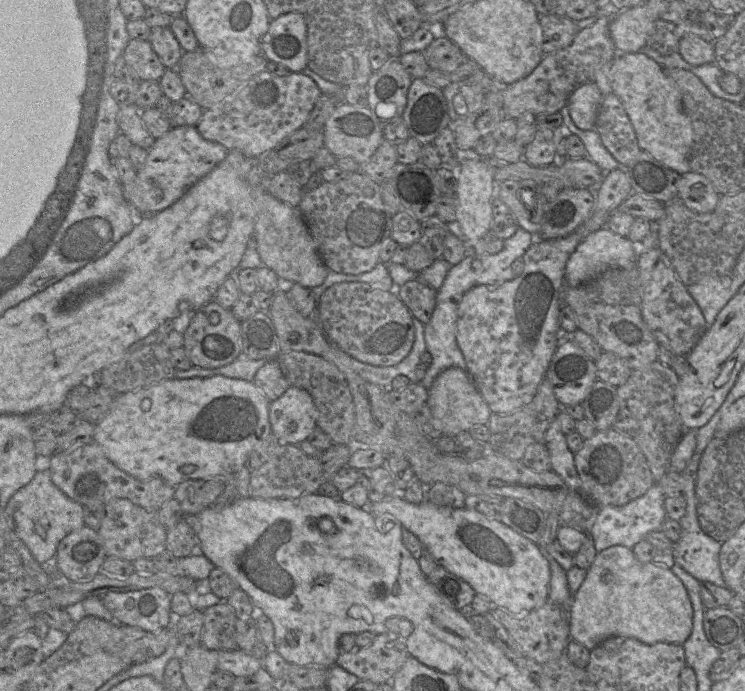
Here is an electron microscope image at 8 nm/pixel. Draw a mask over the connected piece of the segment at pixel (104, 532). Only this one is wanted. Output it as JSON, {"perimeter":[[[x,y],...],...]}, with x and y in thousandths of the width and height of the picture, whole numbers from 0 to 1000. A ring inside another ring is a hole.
{"perimeter":[[[154,721],[141,731],[141,745],[130,770],[144,806],[158,806],[174,813],[203,809],[223,795],[224,768],[211,741],[201,741],[172,722]]]}

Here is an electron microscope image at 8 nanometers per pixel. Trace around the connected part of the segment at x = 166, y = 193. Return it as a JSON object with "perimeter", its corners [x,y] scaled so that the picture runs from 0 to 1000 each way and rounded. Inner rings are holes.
{"perimeter":[[[263,182],[231,184],[199,217],[196,234],[184,247],[181,262],[164,268],[166,287],[185,311],[215,307],[243,288],[305,224],[306,217],[299,210],[274,201]]]}

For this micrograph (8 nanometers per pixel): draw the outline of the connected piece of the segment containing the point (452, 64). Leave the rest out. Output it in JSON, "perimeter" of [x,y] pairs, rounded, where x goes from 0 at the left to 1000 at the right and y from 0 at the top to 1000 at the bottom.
{"perimeter":[[[597,52],[583,56],[568,77],[579,100],[597,107],[609,106],[624,87],[630,85]]]}

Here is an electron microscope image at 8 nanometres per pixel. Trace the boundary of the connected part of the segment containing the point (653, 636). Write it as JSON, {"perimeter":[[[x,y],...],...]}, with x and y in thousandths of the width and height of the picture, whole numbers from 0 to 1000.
{"perimeter":[[[826,789],[801,800],[777,854],[769,861],[762,897],[766,925],[791,942],[819,922],[844,922],[877,933],[914,933],[930,910],[930,878],[923,857],[901,823],[862,815],[850,796]]]}

